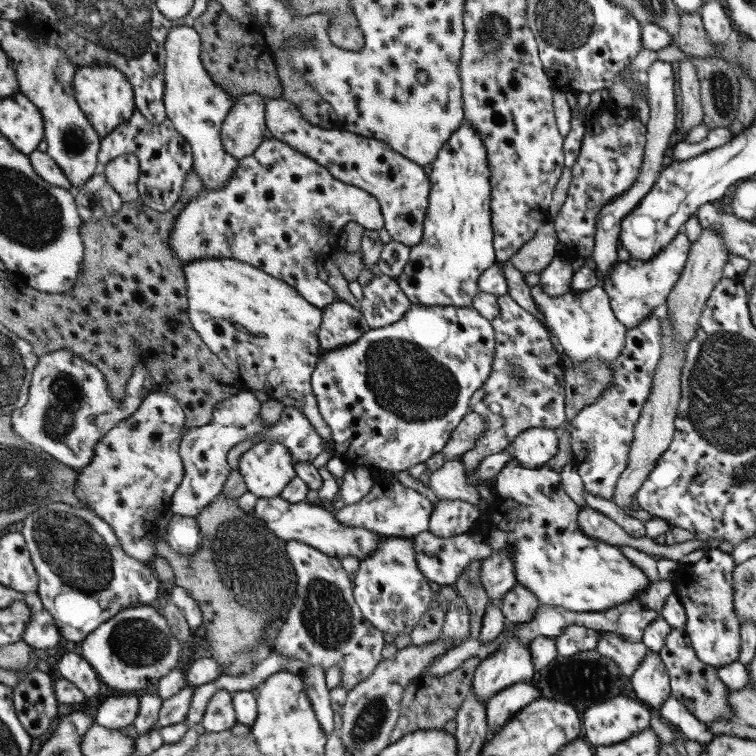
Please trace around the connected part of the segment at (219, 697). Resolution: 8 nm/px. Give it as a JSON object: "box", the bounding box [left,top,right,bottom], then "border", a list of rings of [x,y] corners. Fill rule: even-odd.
{"box":[201,690,237,733],"border":[[[218,690],[208,701],[201,724],[203,731],[219,733],[228,731],[237,723],[232,695],[228,691]]]}

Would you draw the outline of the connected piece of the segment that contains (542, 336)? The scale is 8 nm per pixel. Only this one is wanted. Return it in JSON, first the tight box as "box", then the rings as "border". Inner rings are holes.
{"box":[461,294,566,474],"border":[[[508,294],[498,296],[500,314],[492,320],[495,350],[487,381],[473,395],[469,407],[490,425],[489,434],[479,437],[475,447],[461,457],[466,474],[477,470],[486,458],[504,449],[524,431],[536,428],[558,430],[566,423],[565,366],[550,342],[549,330]]]}

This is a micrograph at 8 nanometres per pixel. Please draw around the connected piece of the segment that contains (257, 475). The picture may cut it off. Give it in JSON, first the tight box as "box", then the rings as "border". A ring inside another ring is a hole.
{"box":[239,440,297,499],"border":[[[269,440],[251,445],[250,449],[241,455],[239,471],[249,492],[258,499],[280,497],[282,490],[297,475],[288,448],[278,442],[269,442]]]}

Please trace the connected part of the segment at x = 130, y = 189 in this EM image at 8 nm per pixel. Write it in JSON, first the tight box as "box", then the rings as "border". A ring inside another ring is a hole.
{"box":[101,154,141,203],"border":[[[121,154],[101,170],[124,203],[138,200],[137,182],[141,175],[141,168],[139,158],[135,154]]]}

